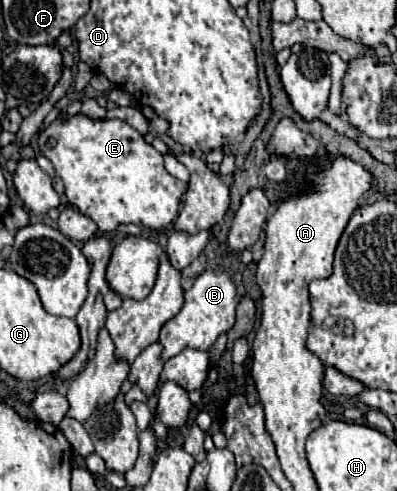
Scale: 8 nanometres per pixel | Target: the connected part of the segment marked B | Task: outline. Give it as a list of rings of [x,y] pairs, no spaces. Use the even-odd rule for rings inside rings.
[[[204,271],[196,277],[194,285],[184,293],[184,307],[182,311],[170,319],[162,331],[160,331],[160,343],[164,345],[162,359],[170,359],[176,353],[192,347],[206,351],[222,333],[228,333],[234,327],[236,319],[236,285],[232,283],[230,275],[226,271]]]

